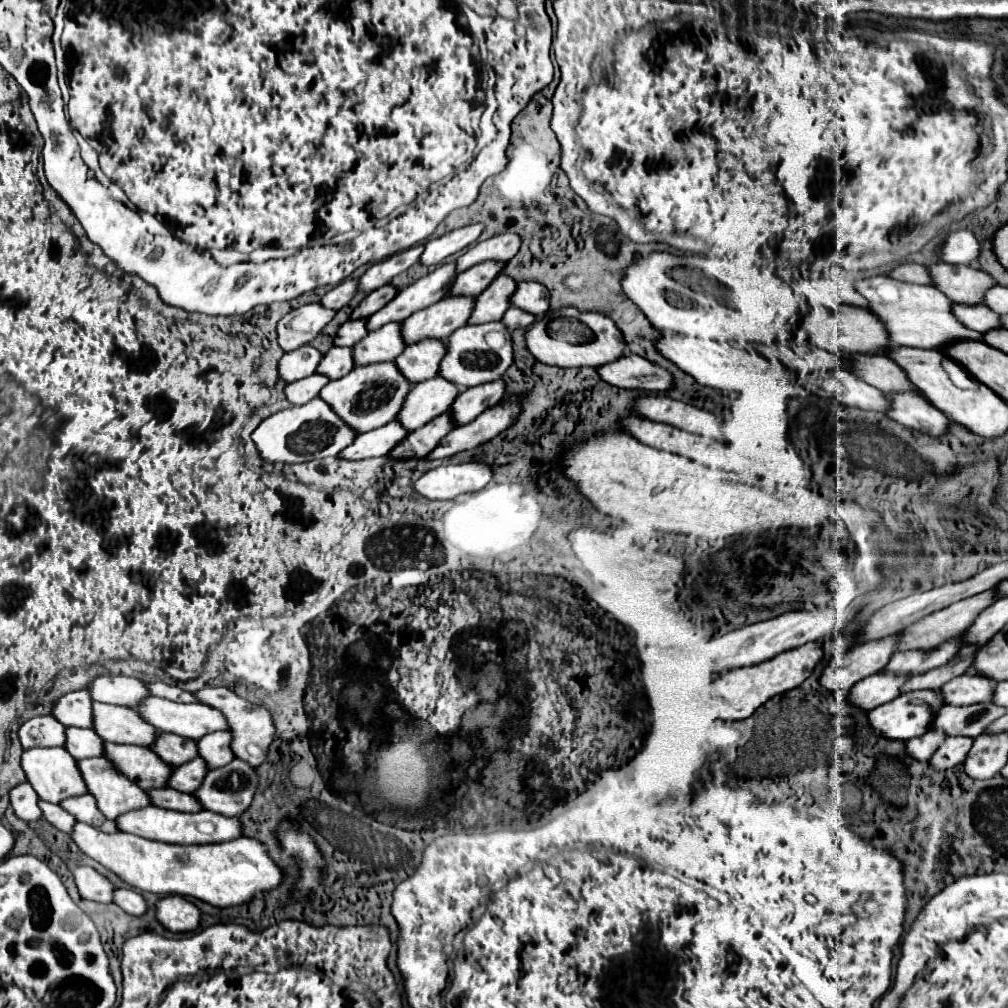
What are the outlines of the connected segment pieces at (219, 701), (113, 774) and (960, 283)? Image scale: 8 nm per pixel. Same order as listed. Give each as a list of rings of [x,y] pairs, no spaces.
[[[206,686],[206,688],[198,690],[198,692],[194,692],[194,698],[200,704],[206,704],[210,708],[216,708],[224,716],[224,720],[228,724],[228,730],[232,734],[230,748],[232,748],[234,758],[238,758],[238,760],[242,760],[246,764],[252,764],[252,766],[258,766],[260,762],[264,762],[266,752],[268,752],[268,746],[274,740],[272,716],[270,716],[270,712],[264,706],[254,706],[254,704],[246,702],[244,698],[238,698],[228,688],[212,688],[212,686]]]
[[[84,758],[76,764],[86,784],[86,794],[94,796],[96,808],[104,814],[104,818],[112,820],[120,816],[120,812],[150,806],[146,792],[108,766],[108,760]]]
[[[936,262],[928,266],[928,274],[932,286],[936,286],[942,294],[946,294],[952,302],[958,304],[980,304],[984,292],[996,286],[996,282],[986,272],[974,270],[964,264],[956,266]]]

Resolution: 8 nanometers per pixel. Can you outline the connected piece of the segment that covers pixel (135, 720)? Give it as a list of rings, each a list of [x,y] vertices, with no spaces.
[[[92,704],[92,730],[104,740],[104,742],[116,742],[116,744],[138,744],[148,746],[156,738],[156,728],[150,724],[144,724],[140,716],[134,716],[134,712],[128,706],[112,706],[112,704]]]

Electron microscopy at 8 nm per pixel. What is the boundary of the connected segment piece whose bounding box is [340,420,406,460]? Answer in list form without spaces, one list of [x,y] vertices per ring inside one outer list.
[[[392,420],[384,428],[358,434],[356,440],[348,448],[344,448],[344,452],[340,452],[340,458],[344,458],[344,460],[364,460],[364,458],[386,456],[404,436],[406,436],[404,428],[400,428],[396,424],[396,420]]]

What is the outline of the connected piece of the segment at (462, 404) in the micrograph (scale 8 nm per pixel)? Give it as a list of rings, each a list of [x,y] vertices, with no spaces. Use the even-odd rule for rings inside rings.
[[[496,380],[492,384],[482,384],[476,388],[462,390],[450,406],[452,424],[464,426],[464,424],[472,422],[486,408],[492,408],[500,402],[500,398],[502,398],[500,392],[504,392],[504,384],[500,384],[500,380]]]

